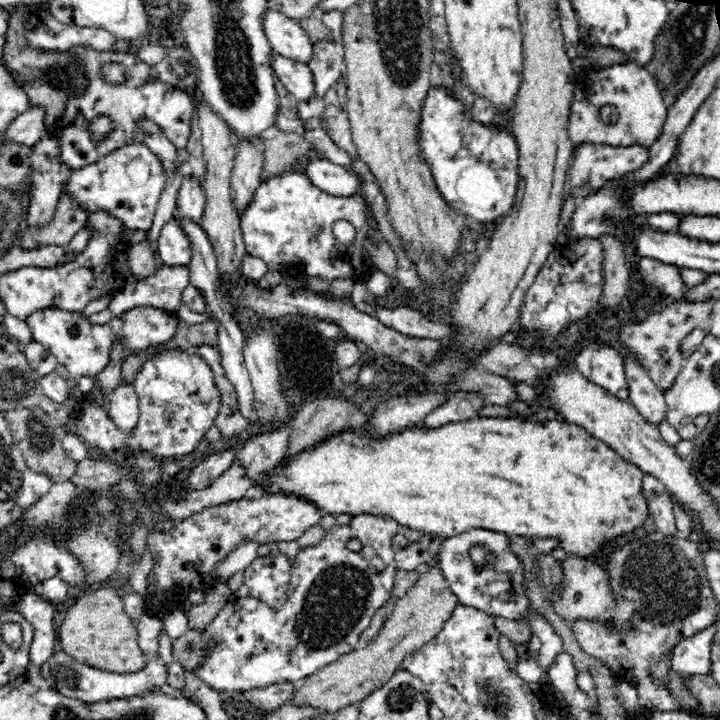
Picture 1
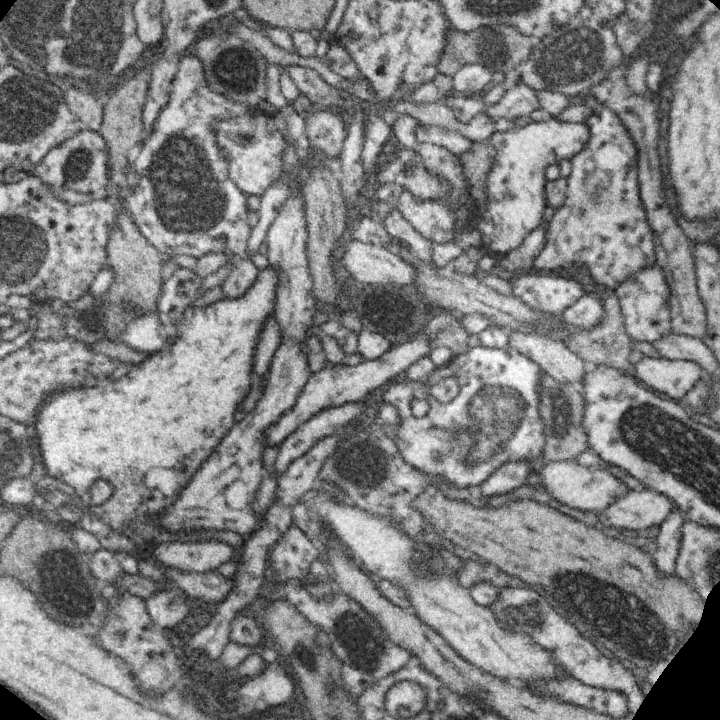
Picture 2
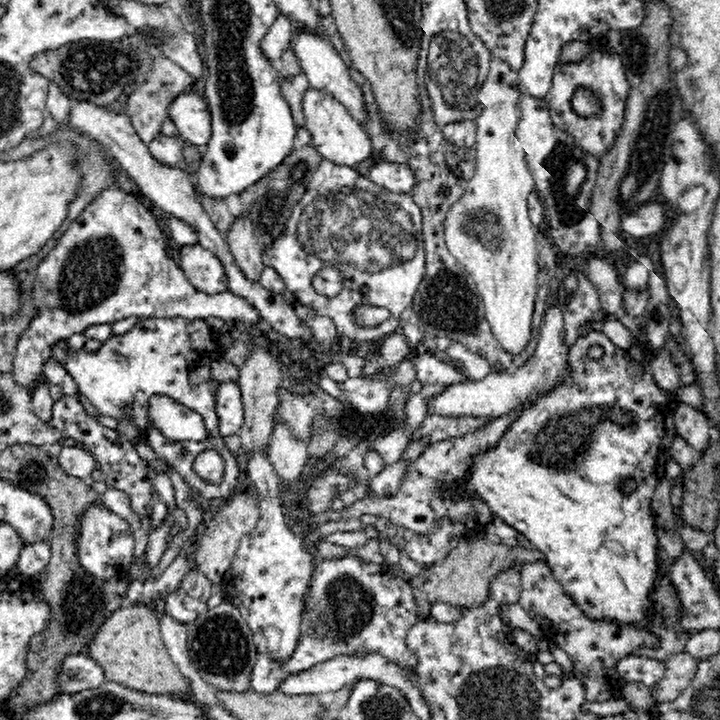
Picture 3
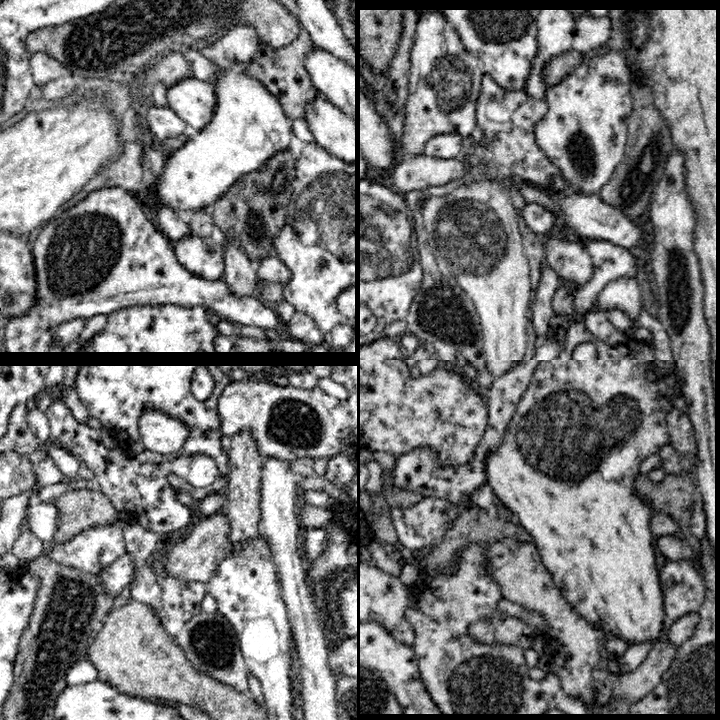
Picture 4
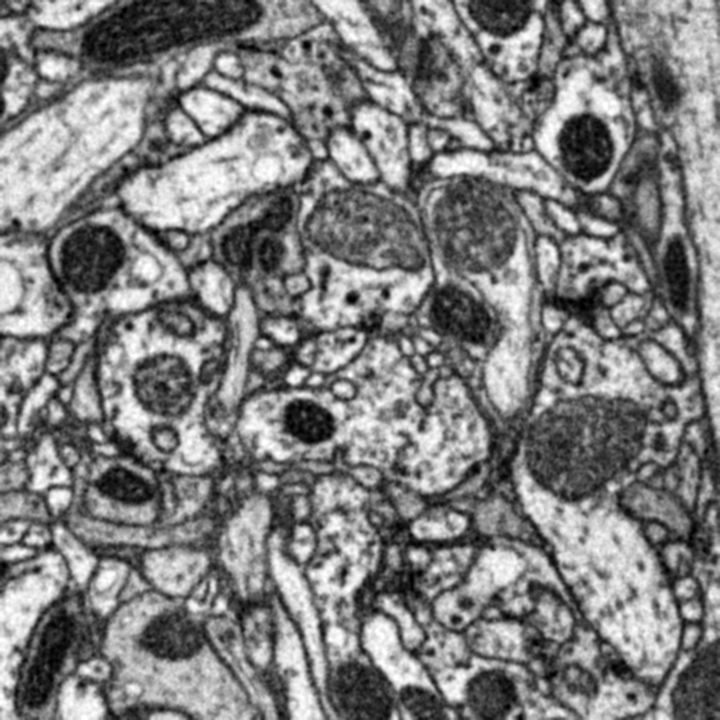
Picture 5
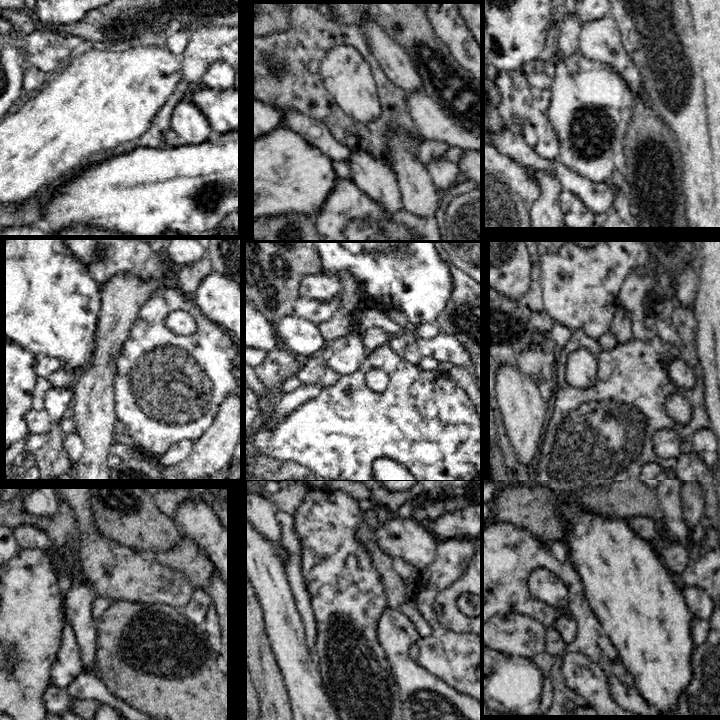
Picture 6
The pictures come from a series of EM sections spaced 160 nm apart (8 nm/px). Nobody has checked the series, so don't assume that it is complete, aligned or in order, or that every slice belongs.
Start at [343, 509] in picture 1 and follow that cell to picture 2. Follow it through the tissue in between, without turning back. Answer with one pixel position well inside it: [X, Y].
[146, 435]

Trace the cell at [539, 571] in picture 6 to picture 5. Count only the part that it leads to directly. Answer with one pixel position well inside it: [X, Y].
[554, 620]

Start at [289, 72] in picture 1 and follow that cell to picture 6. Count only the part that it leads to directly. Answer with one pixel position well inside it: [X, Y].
[376, 179]

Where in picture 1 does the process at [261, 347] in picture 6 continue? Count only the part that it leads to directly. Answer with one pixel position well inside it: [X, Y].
[174, 248]

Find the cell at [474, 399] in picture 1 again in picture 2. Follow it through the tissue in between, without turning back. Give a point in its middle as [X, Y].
[268, 341]

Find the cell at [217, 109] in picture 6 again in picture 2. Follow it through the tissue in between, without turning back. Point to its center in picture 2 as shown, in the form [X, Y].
[676, 379]

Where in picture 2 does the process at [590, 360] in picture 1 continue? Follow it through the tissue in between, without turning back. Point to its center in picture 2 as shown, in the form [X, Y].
[190, 557]

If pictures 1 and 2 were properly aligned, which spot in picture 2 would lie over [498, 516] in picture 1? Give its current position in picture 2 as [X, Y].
[152, 369]

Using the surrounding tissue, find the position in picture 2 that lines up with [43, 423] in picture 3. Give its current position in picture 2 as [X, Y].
[519, 73]

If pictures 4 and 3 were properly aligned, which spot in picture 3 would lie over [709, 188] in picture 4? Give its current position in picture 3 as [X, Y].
[708, 172]

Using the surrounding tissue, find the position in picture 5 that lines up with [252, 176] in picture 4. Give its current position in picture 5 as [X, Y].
[257, 185]

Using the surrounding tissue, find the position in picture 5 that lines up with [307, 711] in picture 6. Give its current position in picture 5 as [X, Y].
[300, 711]

